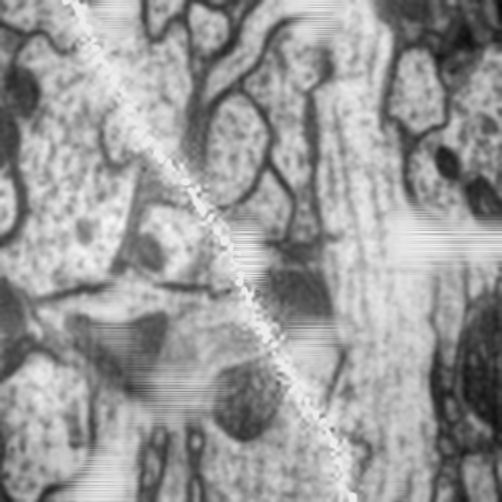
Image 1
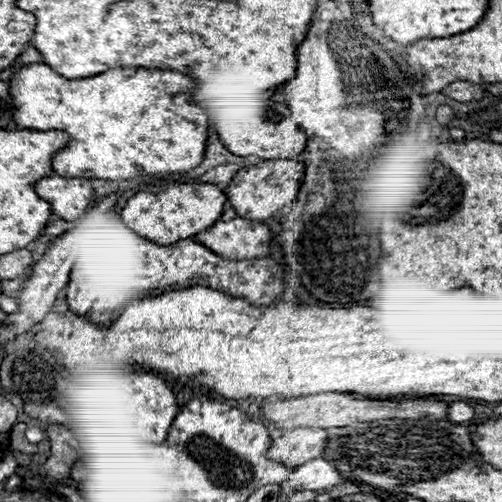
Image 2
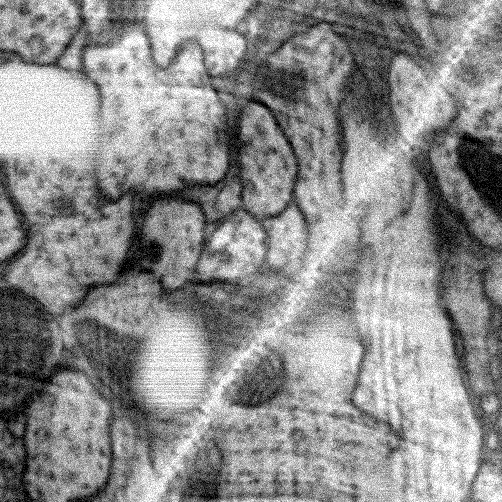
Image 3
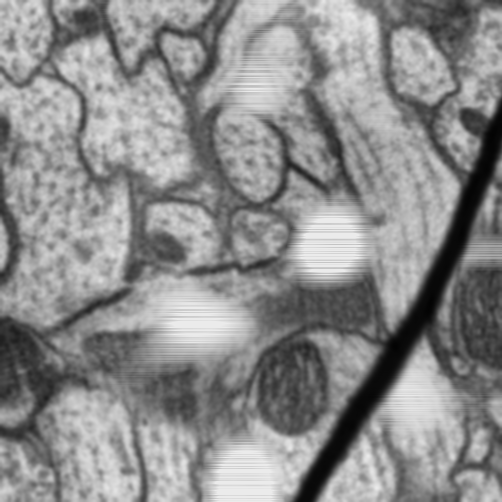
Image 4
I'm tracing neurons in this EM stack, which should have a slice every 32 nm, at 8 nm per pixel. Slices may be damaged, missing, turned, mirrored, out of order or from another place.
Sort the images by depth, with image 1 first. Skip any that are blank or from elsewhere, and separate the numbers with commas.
1, 4, 2, 3

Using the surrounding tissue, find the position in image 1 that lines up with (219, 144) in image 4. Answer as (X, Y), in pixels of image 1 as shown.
(213, 134)

